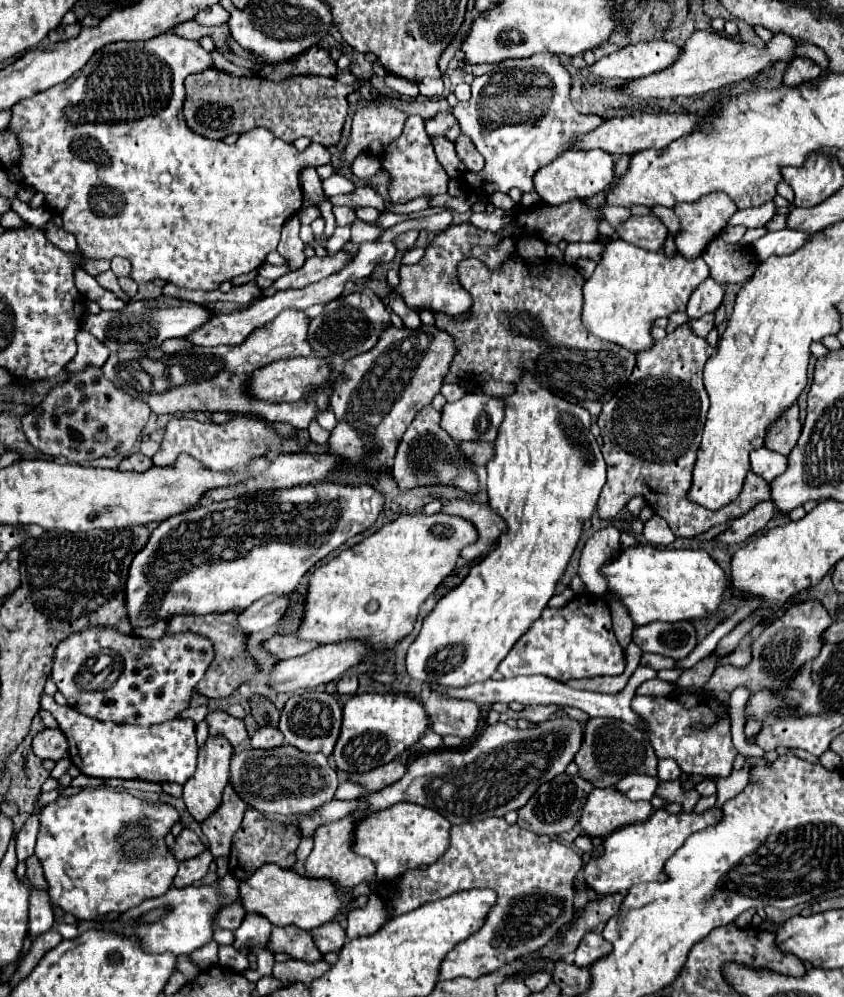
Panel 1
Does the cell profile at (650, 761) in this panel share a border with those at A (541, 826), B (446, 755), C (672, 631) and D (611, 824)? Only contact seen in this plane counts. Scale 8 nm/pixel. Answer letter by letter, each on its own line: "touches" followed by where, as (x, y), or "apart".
A: touches (586, 779)
B: touches (580, 743)
C: apart
D: touches (603, 787)

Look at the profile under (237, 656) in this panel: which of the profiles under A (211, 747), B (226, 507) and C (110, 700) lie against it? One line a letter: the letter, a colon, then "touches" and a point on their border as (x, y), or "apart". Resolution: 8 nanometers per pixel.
A: apart
B: touches (202, 614)
C: touches (212, 648)

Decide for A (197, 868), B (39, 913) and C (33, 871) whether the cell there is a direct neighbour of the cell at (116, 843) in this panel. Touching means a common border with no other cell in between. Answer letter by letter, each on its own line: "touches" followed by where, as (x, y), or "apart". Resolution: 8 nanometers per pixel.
A: touches (175, 874)
B: touches (49, 898)
C: touches (42, 871)

